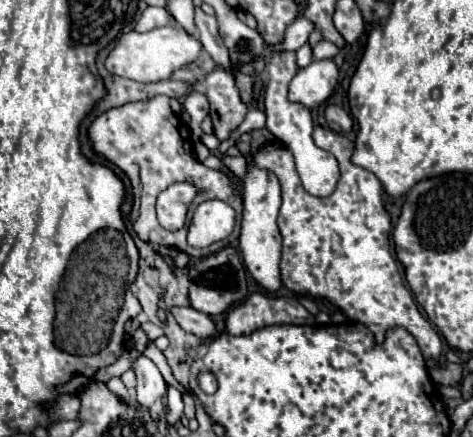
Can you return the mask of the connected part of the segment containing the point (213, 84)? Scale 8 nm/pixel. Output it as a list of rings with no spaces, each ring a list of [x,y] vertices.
[[[214,68],[212,72],[206,74],[206,78],[196,80],[192,84],[192,90],[208,98],[214,134],[218,140],[226,140],[230,130],[236,128],[248,112],[248,106],[240,100],[234,88],[234,78],[224,70]]]

